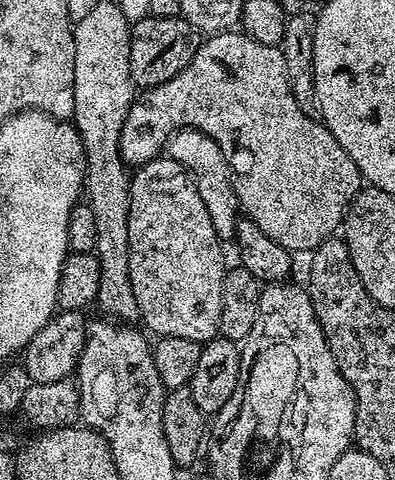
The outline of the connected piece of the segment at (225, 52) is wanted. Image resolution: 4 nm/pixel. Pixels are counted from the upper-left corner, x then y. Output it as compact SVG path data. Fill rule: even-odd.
M238 29L219 31L222 32L207 43L195 46L192 61L176 77L143 90L131 103L120 133L120 157L127 168L137 169L148 160L159 158L176 132L189 129L204 133L220 145L220 153L228 161L234 176L234 193L245 218L256 221L286 251L313 252L341 228L351 199L364 186L363 177L328 128L300 113L300 105L296 105L288 85L281 46L264 45Z

